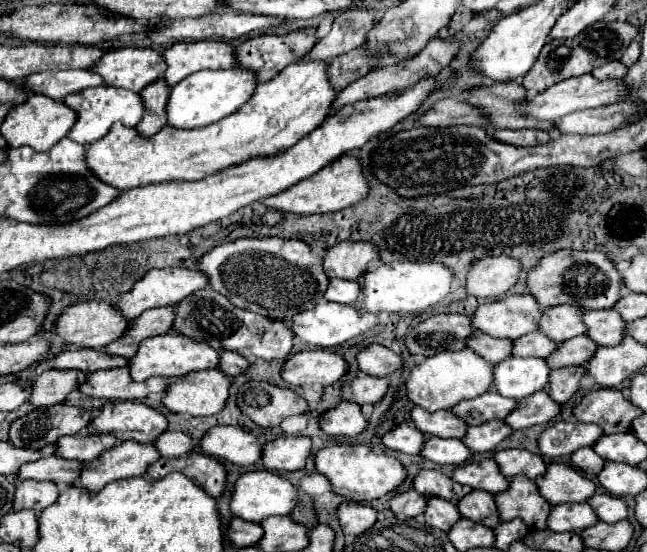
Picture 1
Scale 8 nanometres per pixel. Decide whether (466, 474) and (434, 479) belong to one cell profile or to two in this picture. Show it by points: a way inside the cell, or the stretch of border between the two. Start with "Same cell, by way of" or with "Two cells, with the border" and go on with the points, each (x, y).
Two cells, with the border (449, 473), (451, 477), (454, 480), (456, 480), (456, 482), (459, 482), (460, 484), (465, 484), (466, 486), (469, 486), (473, 489)

